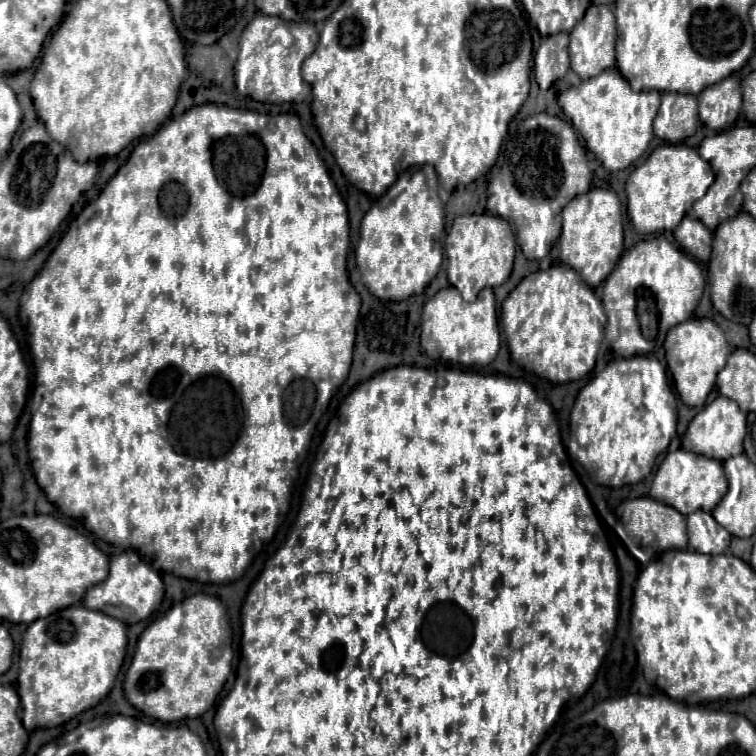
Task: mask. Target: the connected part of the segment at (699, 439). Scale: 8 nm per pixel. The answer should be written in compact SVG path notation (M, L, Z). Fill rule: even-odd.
M719 395L715 401L705 405L691 419L691 423L687 427L687 433L683 437L683 449L693 451L693 453L701 453L701 455L717 459L717 461L725 461L725 459L729 459L733 455L741 455L743 453L745 435L747 435L745 413L737 407L735 401Z

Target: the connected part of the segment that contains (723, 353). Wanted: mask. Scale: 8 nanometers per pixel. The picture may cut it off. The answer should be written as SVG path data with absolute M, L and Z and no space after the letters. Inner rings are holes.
M689 319L671 327L665 339L665 357L667 357L667 367L675 381L675 389L685 405L689 407L705 405L707 395L715 385L715 377L725 367L729 353L731 347L725 339L725 333L711 319Z

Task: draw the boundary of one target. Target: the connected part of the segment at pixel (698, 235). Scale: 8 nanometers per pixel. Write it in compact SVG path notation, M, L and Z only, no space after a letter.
M685 217L673 231L677 243L693 259L707 263L712 251L713 233L693 217Z

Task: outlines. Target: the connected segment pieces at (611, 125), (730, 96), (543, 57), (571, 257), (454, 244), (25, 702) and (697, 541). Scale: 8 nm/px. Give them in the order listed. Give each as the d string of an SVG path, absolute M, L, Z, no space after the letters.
M611 67L597 77L581 81L579 87L561 91L557 105L571 119L573 127L585 139L595 157L601 159L609 171L621 171L635 163L653 139L653 119L659 109L659 91L633 93L623 75Z
M727 77L715 83L715 87L707 87L707 91L697 95L697 101L699 101L699 117L709 129L721 131L731 127L742 107L739 79Z
M557 33L547 37L533 57L533 71L539 87L545 91L570 68L569 35Z
M593 187L591 191L577 195L563 209L563 229L559 237L563 265L579 271L581 279L589 287L599 287L605 277L613 271L615 263L623 253L623 223L621 205L613 191Z
M463 215L451 225L445 239L445 253L449 283L459 289L465 301L475 301L481 289L503 285L509 279L515 259L515 237L505 219L495 215Z
M83 605L61 609L28 625L21 641L17 693L27 731L57 727L95 707L113 687L125 657L125 623Z
M695 511L687 515L687 533L689 533L689 547L707 553L707 555L721 555L729 547L731 535L715 523L711 513Z

